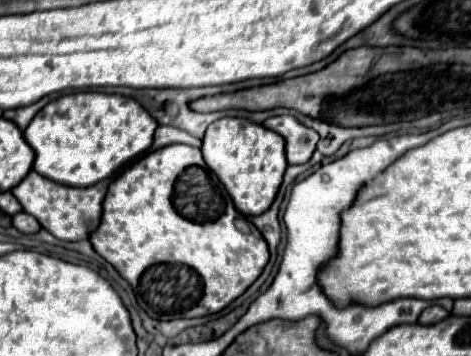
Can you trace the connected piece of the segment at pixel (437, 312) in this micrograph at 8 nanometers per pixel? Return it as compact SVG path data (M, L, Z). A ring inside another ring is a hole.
M432 305L432 307L428 307L428 309L424 309L424 311L420 313L418 323L420 323L420 325L434 325L434 323L446 319L446 317L448 317L448 311L446 311L446 309L442 309L440 305Z

